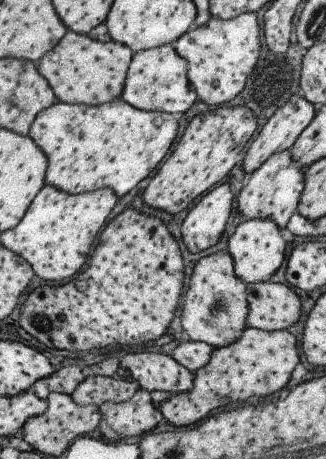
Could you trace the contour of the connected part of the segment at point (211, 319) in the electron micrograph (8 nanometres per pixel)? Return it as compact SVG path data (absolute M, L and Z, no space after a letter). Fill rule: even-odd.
M227 251L215 252L201 258L191 274L181 312L181 325L191 341L205 342L213 349L234 344L247 327L247 286L241 278L235 276L234 261Z

